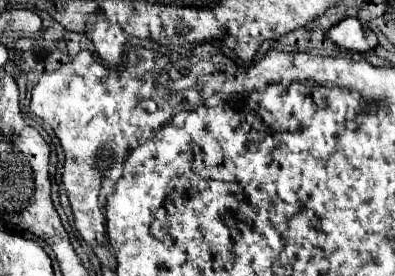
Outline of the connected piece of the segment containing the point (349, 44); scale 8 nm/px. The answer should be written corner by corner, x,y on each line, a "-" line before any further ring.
348,17
348,19
340,21
338,25
334,25
328,31
328,39
334,41
342,49
350,49
350,51
358,51
358,53
372,51
378,45
378,39
376,39
374,31
364,27
354,17

